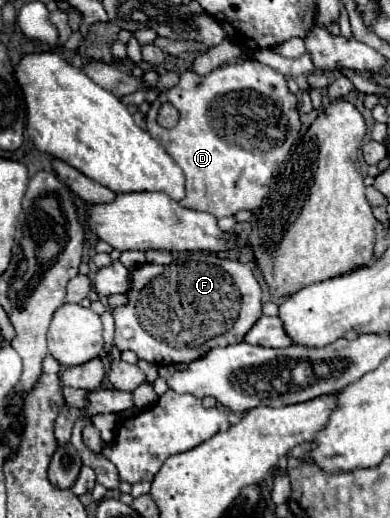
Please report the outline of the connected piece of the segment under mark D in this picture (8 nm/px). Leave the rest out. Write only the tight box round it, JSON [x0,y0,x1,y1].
[146,61,300,217]

